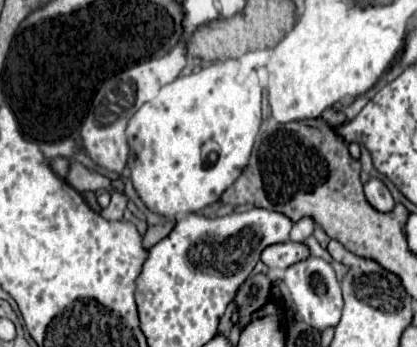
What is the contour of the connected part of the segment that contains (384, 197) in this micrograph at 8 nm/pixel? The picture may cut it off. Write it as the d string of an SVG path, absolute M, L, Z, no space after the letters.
M371 178L367 184L365 184L365 196L367 196L367 202L379 210L379 212L391 212L395 208L395 200L391 196L391 192L387 190L387 186L377 180L377 178Z

